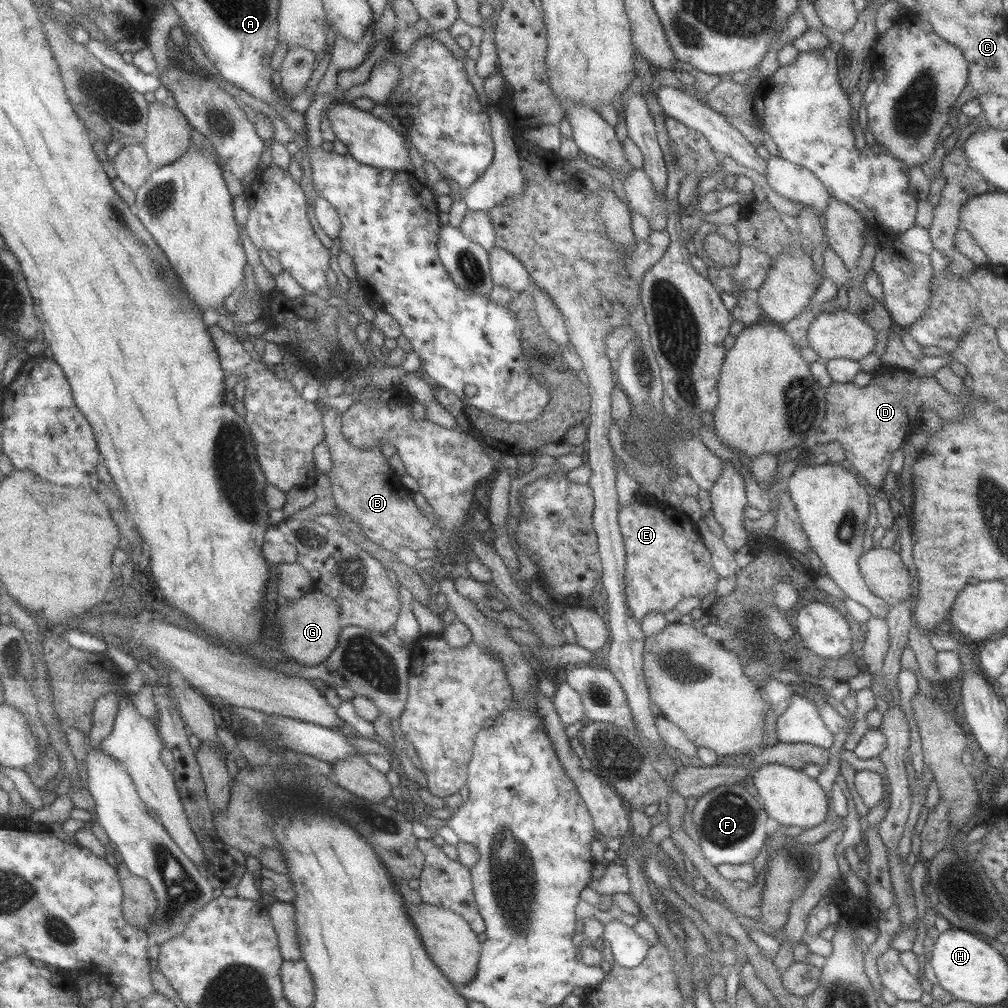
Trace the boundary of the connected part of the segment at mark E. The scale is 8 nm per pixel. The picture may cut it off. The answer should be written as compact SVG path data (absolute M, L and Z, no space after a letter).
M636 495L630 504L618 506L618 525L626 555L624 582L626 604L631 618L639 624L649 612L664 614L689 597L705 597L714 590L720 577L710 562L710 553L701 542L697 528L681 508L659 502L653 496Z

